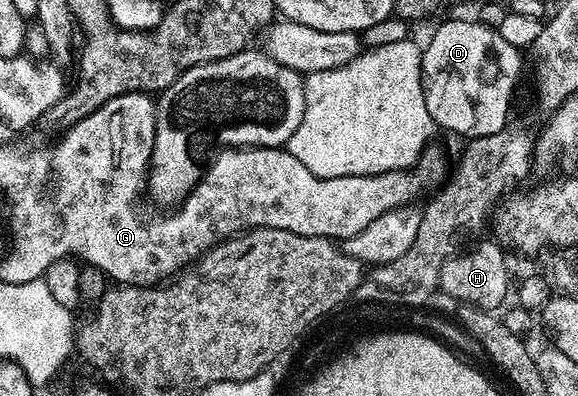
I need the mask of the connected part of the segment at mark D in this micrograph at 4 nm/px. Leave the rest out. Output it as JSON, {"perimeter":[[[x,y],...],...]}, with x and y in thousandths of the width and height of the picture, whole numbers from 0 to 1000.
{"perimeter":[[[780,48],[766,56],[749,83],[742,109],[735,109],[728,139],[728,207],[732,210],[734,260],[751,313],[791,336],[798,351],[817,351],[836,341],[856,341],[882,303],[881,253],[888,222],[901,194],[903,126],[870,109],[851,61],[830,63],[825,53]]]}

